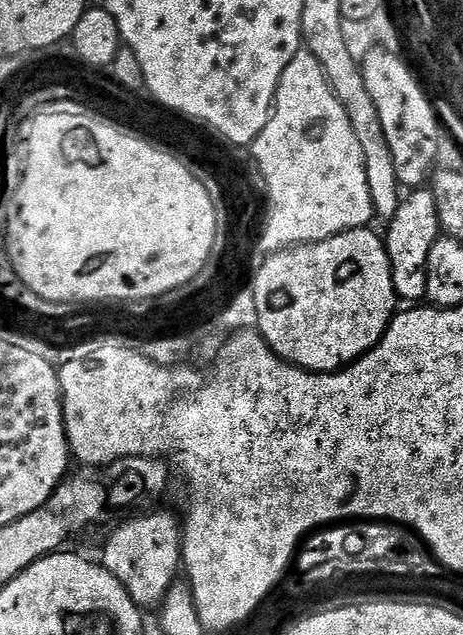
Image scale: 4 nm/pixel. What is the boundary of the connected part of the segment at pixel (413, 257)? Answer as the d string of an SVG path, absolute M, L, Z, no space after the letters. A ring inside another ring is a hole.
M413 189L404 196L401 208L397 210L397 218L392 220L393 227L387 234L387 246L389 256L393 261L393 280L398 296L405 299L406 304L417 305L421 299L430 294L431 272L429 270L429 258L433 256L433 246L437 240L442 238L443 228L439 209L437 208L437 197L429 189Z

